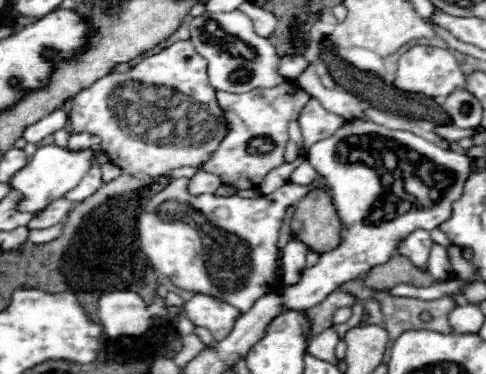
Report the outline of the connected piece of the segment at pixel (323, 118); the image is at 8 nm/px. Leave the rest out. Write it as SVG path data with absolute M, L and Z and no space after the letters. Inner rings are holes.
M308 99L304 109L298 117L302 137L304 137L304 151L308 151L314 143L322 141L324 137L330 137L340 125L344 125L344 117L328 113L318 99Z

